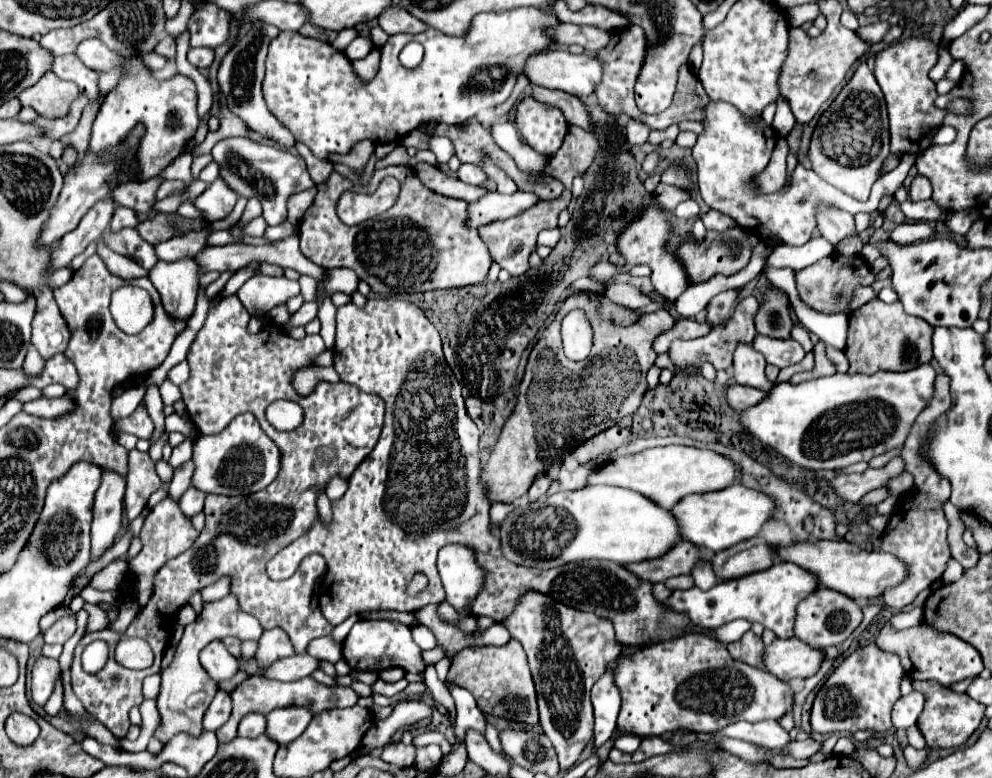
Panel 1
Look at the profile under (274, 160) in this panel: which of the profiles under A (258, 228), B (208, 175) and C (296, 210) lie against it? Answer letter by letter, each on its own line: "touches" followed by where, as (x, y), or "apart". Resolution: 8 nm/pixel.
A: touches (264, 220)
B: touches (220, 166)
C: touches (291, 195)

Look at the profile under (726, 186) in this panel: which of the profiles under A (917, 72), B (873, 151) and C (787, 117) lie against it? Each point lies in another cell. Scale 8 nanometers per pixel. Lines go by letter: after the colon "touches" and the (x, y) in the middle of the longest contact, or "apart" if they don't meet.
A: touches (908, 154)
B: touches (843, 191)
C: touches (775, 131)

